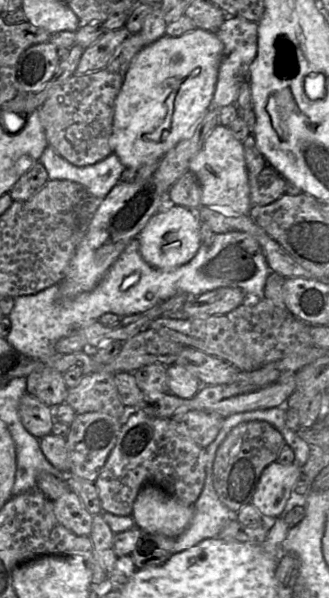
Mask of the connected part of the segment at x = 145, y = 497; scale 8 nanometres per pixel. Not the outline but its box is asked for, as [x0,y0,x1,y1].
[131,484,193,538]

